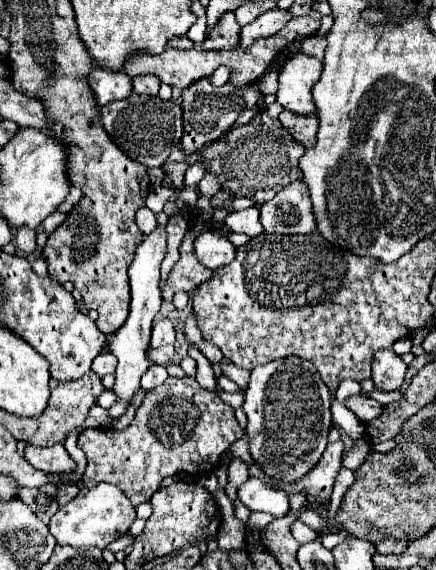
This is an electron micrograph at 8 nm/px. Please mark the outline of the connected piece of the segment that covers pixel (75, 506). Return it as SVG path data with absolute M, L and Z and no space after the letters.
M97 484L95 488L81 488L81 492L71 502L59 506L59 510L49 522L49 532L61 546L97 546L103 550L131 528L135 516L135 506L129 502L129 498L125 498L125 494L117 486Z

